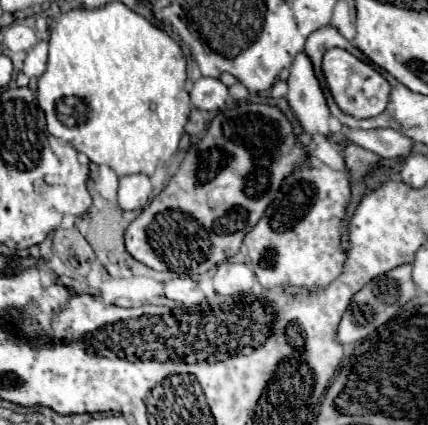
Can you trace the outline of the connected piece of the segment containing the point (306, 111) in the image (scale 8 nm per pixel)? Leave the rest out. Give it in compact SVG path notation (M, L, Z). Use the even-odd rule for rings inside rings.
M300 52L296 54L288 78L288 104L294 110L296 118L300 120L306 134L330 134L328 118L330 110L324 98L324 92L320 88L320 82L314 74L310 58Z

